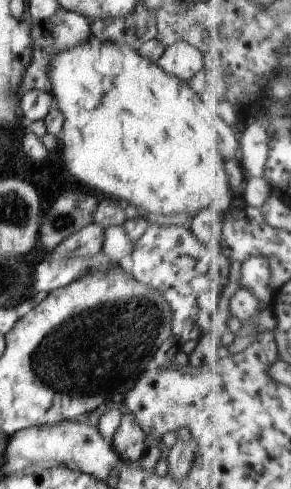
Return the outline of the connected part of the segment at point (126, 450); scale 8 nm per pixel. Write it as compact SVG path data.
M123 415L120 424L112 440L113 448L123 462L135 464L141 461L145 454L143 445L145 434L137 421L133 420L133 416Z

